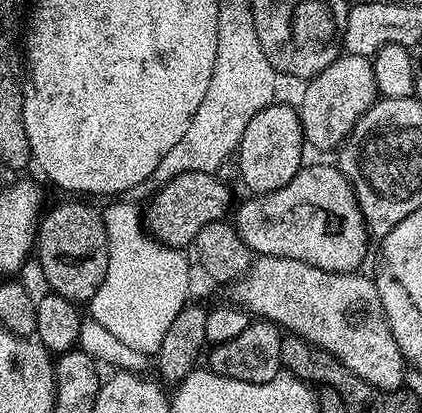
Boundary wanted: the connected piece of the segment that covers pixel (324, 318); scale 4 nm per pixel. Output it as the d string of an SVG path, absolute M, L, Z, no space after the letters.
M259 256L252 261L247 273L234 283L230 290L235 297L232 298L234 305L243 307L256 319L275 323L288 335L296 334L297 337L304 338L311 346L320 346L325 353L335 357L332 359L338 365L349 368L349 372L361 376L361 380L373 384L373 388L398 390L403 386L405 371L403 353L401 348L397 348L397 340L393 340L393 332L389 328L385 308L381 308L375 283L370 277L366 278L363 272L338 274L313 268L301 260Z

